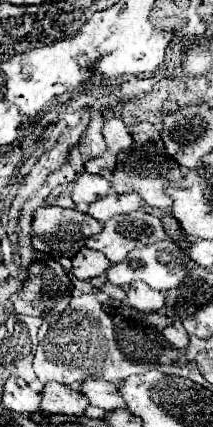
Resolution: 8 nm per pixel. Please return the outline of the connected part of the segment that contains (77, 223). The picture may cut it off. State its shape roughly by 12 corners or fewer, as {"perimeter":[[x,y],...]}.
{"perimeter":[[60,206],[38,208],[32,248],[74,258],[100,232],[92,216]]}

